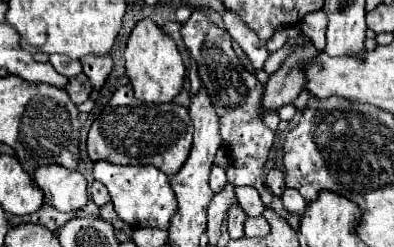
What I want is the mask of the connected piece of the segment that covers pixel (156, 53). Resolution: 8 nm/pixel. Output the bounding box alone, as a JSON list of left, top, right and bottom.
[125,18,185,102]

